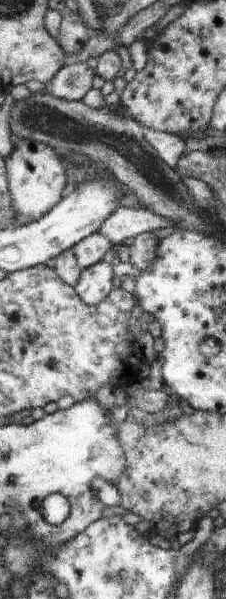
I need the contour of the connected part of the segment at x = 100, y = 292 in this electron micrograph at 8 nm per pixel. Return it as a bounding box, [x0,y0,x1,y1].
[75,262,114,305]

